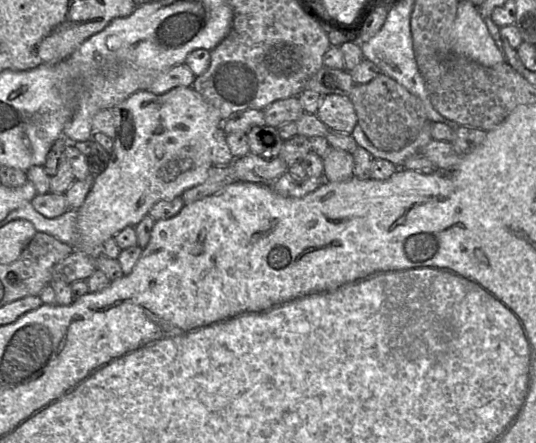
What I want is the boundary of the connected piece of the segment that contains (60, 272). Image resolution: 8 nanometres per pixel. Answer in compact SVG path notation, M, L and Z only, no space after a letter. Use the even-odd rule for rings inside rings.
M81 250L73 251L54 267L53 280L71 284L78 280L86 280L95 270L95 255Z

